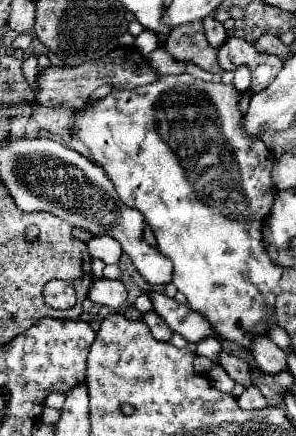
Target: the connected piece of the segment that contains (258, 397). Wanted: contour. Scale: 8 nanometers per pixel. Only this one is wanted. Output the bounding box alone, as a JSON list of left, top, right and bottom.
[238,387,266,409]

